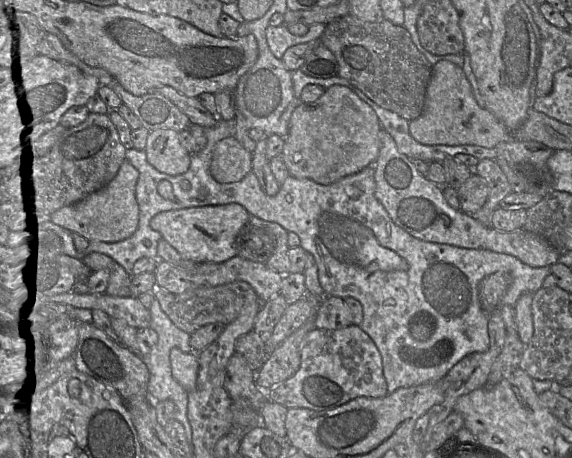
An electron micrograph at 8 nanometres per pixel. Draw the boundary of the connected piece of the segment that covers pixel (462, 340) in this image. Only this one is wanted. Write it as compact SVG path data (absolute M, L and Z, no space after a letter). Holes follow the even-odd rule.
M220 119L213 127L204 128L204 133L208 140L207 146L198 154L192 155L190 169L182 176L171 176L155 169L149 164L145 150L132 147L126 151L126 160L140 174L136 186L136 199L140 210L138 228L130 238L121 242L90 242L86 254L90 251L106 254L132 275L134 264L139 259L158 258L158 244L163 238L150 225L157 214L192 207L240 204L251 215L277 223L301 238L302 247L318 260L321 285L326 297L353 297L362 304L364 318L360 327L371 337L381 354L388 394L400 388L437 383L467 355L486 352L489 349L489 314L482 309L479 300L479 284L485 277L497 271L508 271L512 276L512 282L498 307L500 309L503 305L514 306L524 293L536 293L542 288L544 279L552 274L550 266L531 267L509 254L431 243L413 237L391 220L376 198L375 162L356 174L327 185L311 179L289 176L274 196L269 196L262 190L253 171L237 183L221 184L211 174L213 152L223 139L235 135L235 119ZM162 181L171 182L178 202L164 199L159 194L158 186ZM203 189L208 191L206 196L201 193Z

